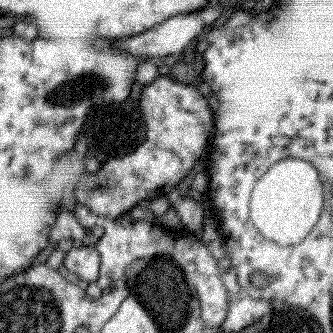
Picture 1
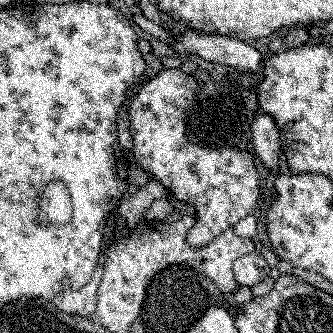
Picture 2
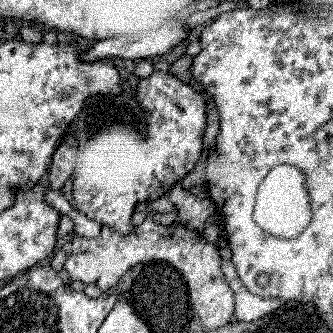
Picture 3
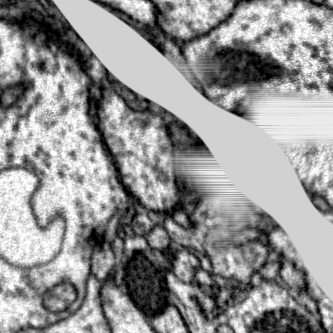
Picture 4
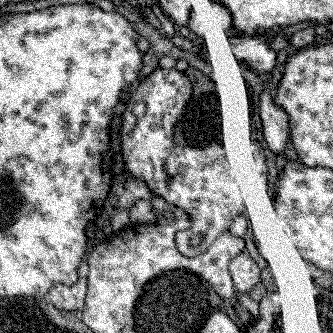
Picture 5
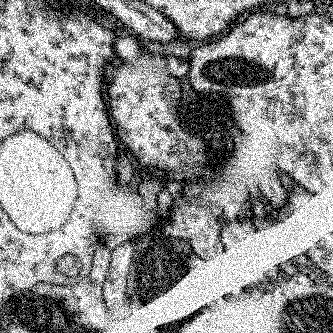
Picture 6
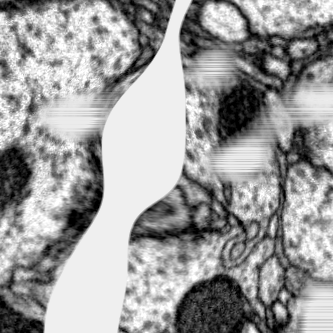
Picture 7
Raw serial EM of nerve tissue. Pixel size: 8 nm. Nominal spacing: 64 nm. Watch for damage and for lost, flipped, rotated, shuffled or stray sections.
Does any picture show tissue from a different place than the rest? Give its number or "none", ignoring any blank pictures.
none

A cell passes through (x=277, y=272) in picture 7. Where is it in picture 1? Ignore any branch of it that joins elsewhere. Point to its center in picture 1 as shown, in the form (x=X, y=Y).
(x=84, y=261)

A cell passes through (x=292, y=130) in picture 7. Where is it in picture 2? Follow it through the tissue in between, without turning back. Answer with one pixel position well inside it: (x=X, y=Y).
(x=267, y=143)

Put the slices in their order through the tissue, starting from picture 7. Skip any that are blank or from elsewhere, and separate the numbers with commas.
7, 5, 2, 3, 1, 6, 4

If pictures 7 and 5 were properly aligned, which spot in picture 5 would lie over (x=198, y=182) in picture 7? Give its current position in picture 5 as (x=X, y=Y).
(x=137, y=175)

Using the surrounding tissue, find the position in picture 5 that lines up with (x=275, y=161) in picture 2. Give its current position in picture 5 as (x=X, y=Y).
(x=283, y=158)

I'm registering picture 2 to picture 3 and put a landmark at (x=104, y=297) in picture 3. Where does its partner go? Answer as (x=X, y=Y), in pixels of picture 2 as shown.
(x=228, y=297)

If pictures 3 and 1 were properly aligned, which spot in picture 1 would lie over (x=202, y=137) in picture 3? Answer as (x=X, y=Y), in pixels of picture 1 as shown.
(x=202, y=137)

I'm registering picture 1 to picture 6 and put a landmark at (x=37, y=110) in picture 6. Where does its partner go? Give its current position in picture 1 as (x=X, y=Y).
(x=281, y=133)

